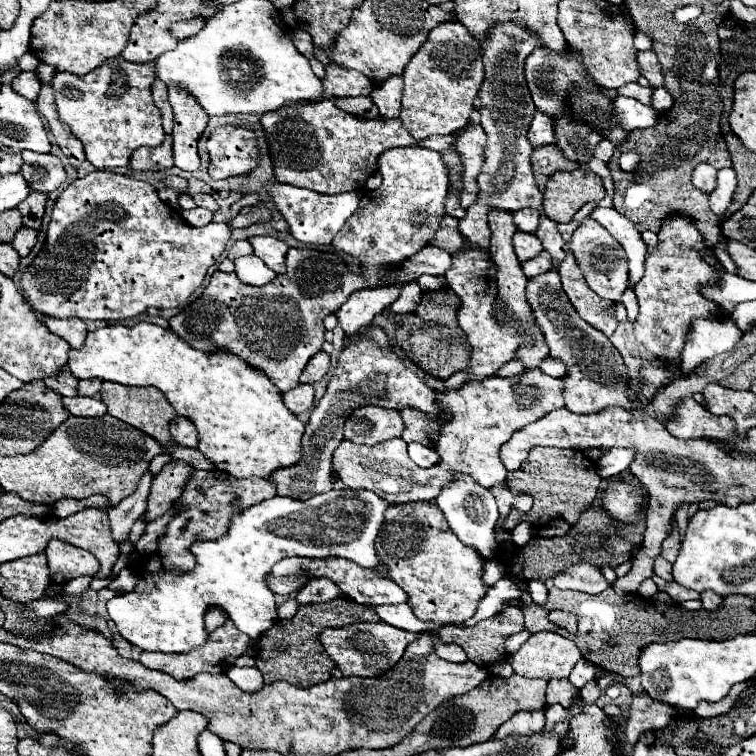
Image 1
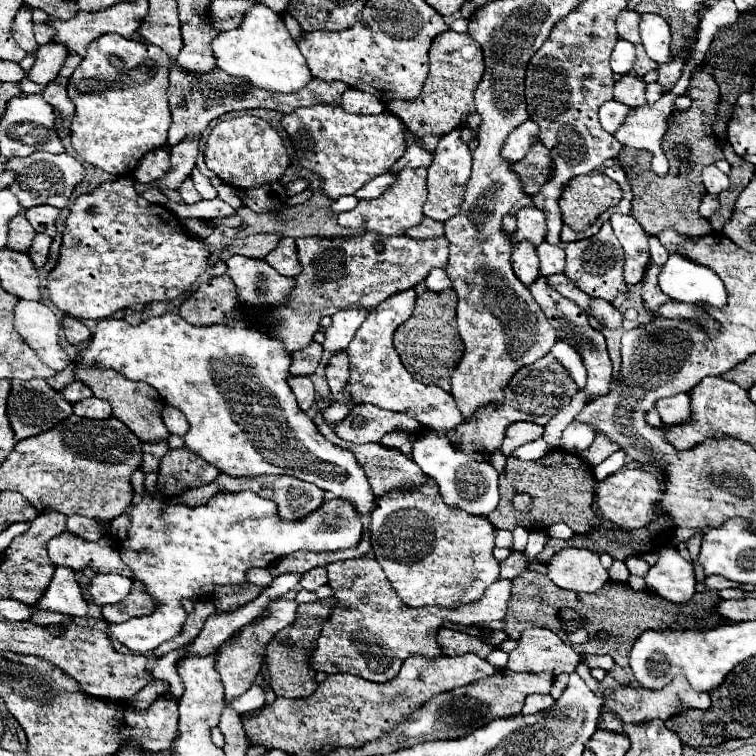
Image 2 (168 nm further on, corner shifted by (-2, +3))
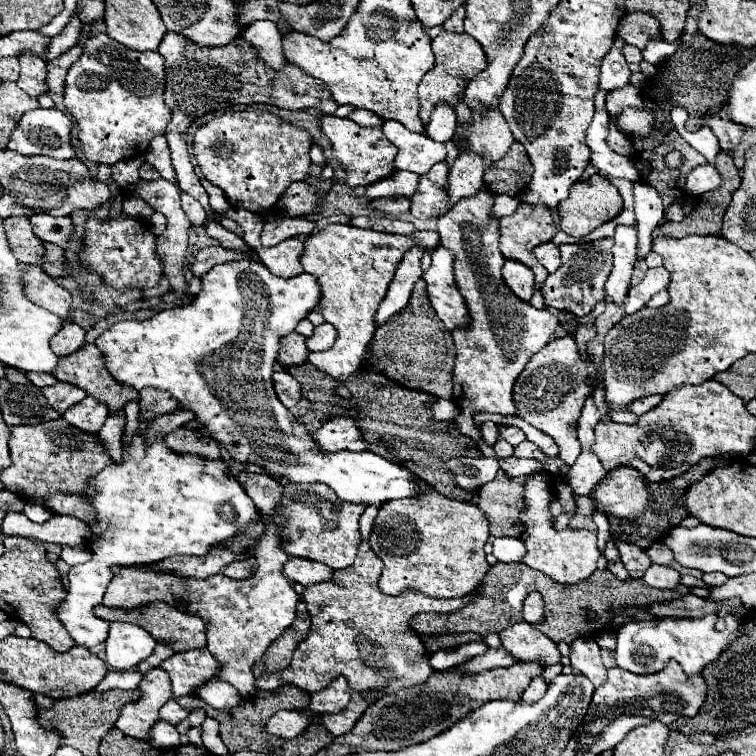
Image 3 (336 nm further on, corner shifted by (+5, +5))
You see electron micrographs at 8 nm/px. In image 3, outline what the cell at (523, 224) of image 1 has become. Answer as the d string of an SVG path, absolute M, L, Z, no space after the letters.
M522 202L512 216L500 218L500 250L506 258L514 258L524 264L530 264L530 268L534 270L534 276L536 276L536 290L542 288L544 280L548 278L548 270L542 264L538 264L538 260L532 256L532 250L534 250L534 246L548 242L554 234L556 234L556 228L554 228L554 220L552 220L552 214L548 208L540 208L540 206Z

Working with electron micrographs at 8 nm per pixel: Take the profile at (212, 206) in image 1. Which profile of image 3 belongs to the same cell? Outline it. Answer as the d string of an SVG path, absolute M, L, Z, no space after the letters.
M166 34L160 42L158 52L164 56L166 62L166 90L164 90L164 102L172 110L172 120L166 128L166 140L172 152L172 164L176 170L176 180L180 190L194 196L206 212L210 212L208 194L204 186L200 184L200 178L194 172L194 166L188 156L188 128L190 124L208 114L208 112L220 112L228 106L240 106L240 104L272 104L282 110L306 110L316 108L322 114L334 114L338 104L332 102L332 94L328 92L326 84L306 76L300 68L294 64L286 64L284 72L272 72L272 68L264 68L252 52L244 52L242 48L236 48L236 44L228 44L224 48L212 48L212 52L200 52L200 48L192 48L182 36Z

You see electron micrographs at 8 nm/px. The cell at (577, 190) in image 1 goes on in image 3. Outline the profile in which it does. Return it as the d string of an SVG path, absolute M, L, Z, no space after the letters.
M594 174L588 180L574 182L572 188L570 188L570 196L558 204L560 230L564 230L570 236L582 238L588 232L592 232L594 228L598 228L600 224L604 224L604 222L612 220L614 216L618 216L620 210L622 210L622 198L620 198L618 190L610 184L610 180L606 176Z

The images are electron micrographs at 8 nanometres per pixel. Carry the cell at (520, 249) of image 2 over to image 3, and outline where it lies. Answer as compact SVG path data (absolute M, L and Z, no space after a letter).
M508 258L502 268L502 278L506 284L510 284L510 288L516 296L520 296L522 300L532 298L532 294L536 290L534 288L534 272L526 264Z

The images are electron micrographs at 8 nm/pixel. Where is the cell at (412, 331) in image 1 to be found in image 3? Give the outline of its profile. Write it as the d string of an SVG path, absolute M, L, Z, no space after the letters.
M422 278L416 282L404 312L398 312L376 330L374 356L384 368L384 374L398 384L434 394L438 398L452 398L452 366L456 348L452 342L452 332L444 328L444 322L436 316L436 310L428 300L426 282Z

